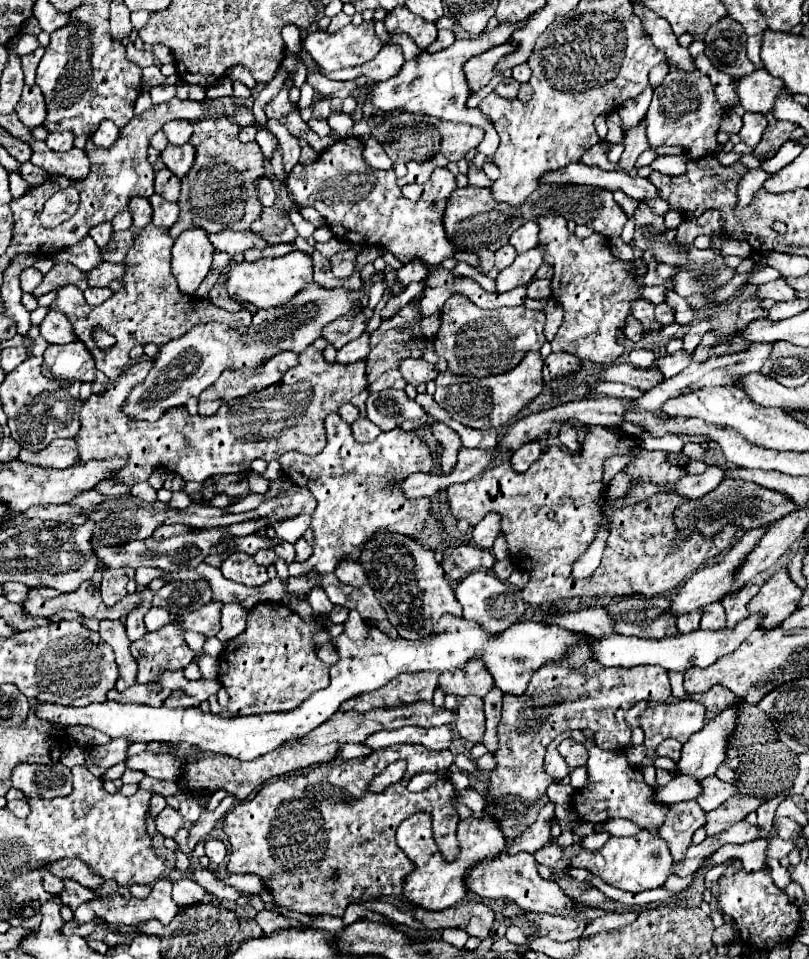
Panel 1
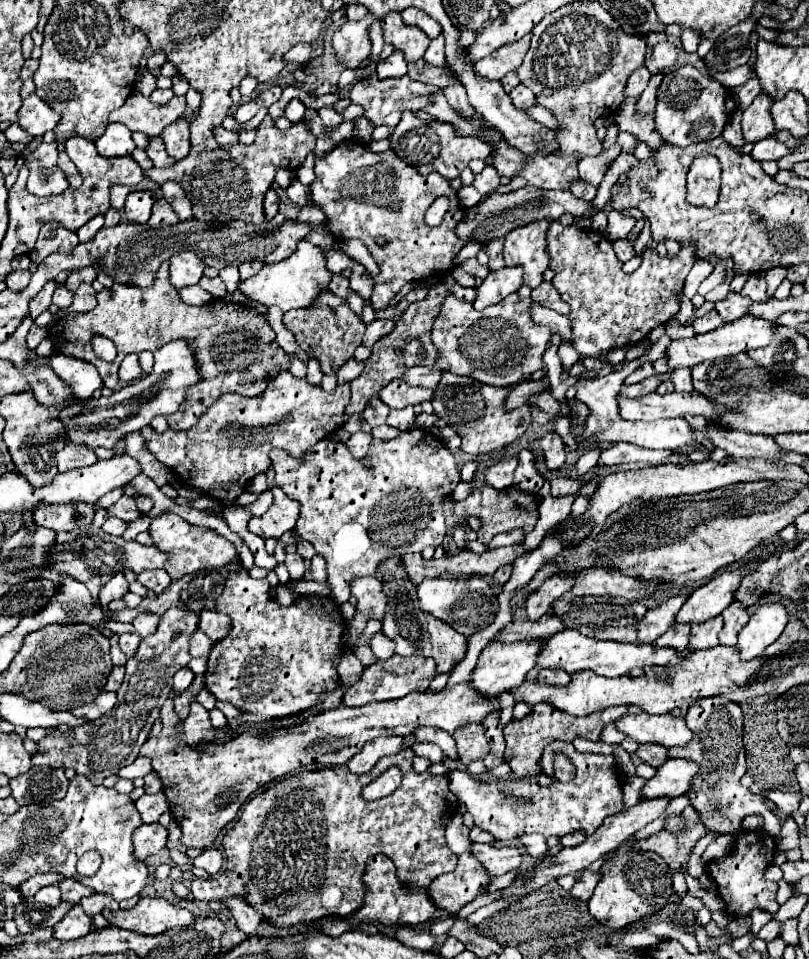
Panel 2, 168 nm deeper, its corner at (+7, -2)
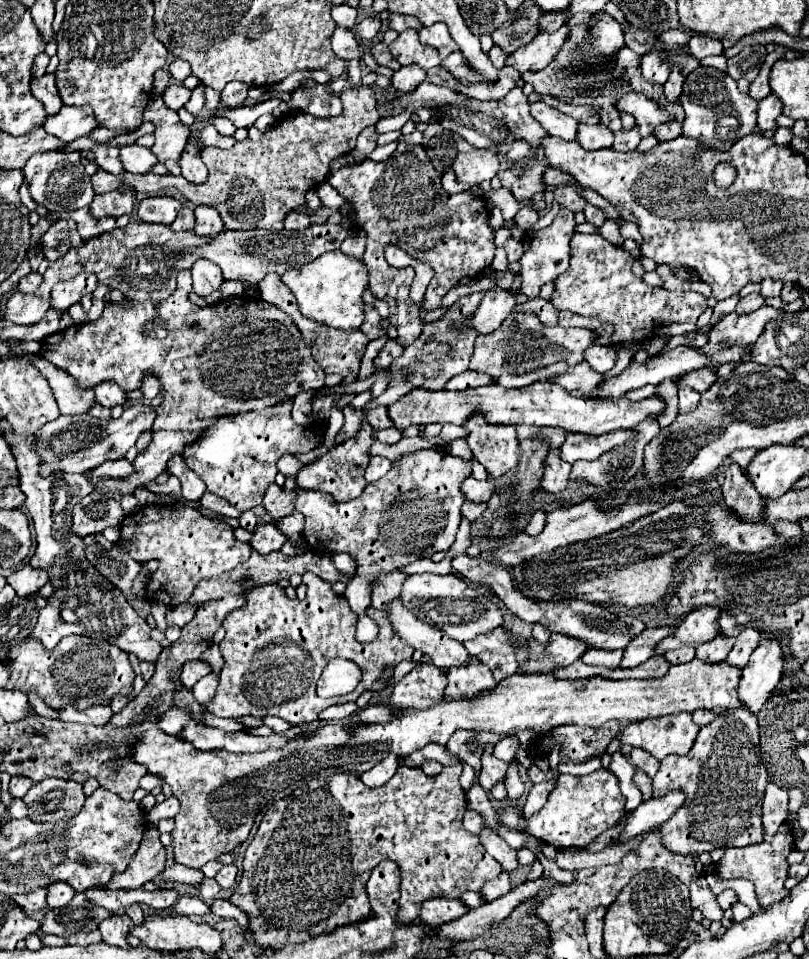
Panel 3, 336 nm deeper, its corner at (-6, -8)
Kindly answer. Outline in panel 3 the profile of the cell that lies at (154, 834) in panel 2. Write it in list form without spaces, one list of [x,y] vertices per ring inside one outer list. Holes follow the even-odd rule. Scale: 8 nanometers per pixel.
[[[147,826],[141,846],[129,868],[121,874],[115,874],[113,880],[105,886],[107,890],[135,890],[145,882],[157,878],[165,868],[165,848],[159,842],[159,830],[155,826]]]

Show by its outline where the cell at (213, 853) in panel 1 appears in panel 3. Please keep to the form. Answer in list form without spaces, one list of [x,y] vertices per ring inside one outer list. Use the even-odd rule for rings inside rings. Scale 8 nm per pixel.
[[[235,864],[223,866],[223,868],[219,870],[219,874],[215,876],[215,880],[217,880],[217,884],[219,884],[221,888],[231,888],[231,886],[237,882],[237,866],[235,866]]]

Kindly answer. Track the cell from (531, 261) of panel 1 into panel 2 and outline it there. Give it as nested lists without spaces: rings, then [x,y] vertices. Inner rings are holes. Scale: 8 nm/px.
[[[510,266],[510,268],[500,268],[496,272],[490,272],[486,280],[480,284],[472,306],[476,310],[484,310],[486,306],[498,304],[508,294],[518,292],[518,288],[522,286],[522,276],[524,276],[522,266]]]

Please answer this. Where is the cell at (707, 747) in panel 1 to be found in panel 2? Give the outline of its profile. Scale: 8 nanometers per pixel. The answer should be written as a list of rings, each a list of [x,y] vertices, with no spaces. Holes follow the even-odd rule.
[[[670,758],[662,766],[658,766],[656,776],[646,782],[642,788],[642,798],[656,798],[656,796],[670,796],[676,798],[688,792],[692,786],[692,778],[698,776],[696,762],[688,762],[686,758]]]

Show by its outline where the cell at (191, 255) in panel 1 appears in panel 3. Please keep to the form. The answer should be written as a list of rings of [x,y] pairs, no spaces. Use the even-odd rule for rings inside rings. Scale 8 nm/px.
[[[197,260],[191,268],[191,276],[193,276],[193,292],[197,296],[209,296],[211,292],[219,290],[223,276],[221,270],[209,262],[209,260]]]

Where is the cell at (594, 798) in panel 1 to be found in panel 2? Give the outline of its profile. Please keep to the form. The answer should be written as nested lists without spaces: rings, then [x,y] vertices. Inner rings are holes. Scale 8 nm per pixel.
[[[550,742],[542,754],[542,772],[552,776],[552,754],[562,752],[566,754],[576,766],[576,778],[572,782],[556,782],[550,788],[540,788],[536,782],[528,780],[492,780],[486,784],[476,784],[476,780],[462,770],[452,770],[450,790],[456,798],[466,806],[466,810],[474,816],[474,824],[482,830],[490,832],[496,840],[514,842],[520,836],[530,832],[538,832],[542,836],[564,836],[576,830],[584,830],[592,834],[606,816],[618,814],[624,808],[622,798],[622,772],[616,768],[614,756],[604,754],[580,754],[572,746],[572,742]],[[502,794],[526,796],[532,798],[532,804],[508,804],[502,800]]]

